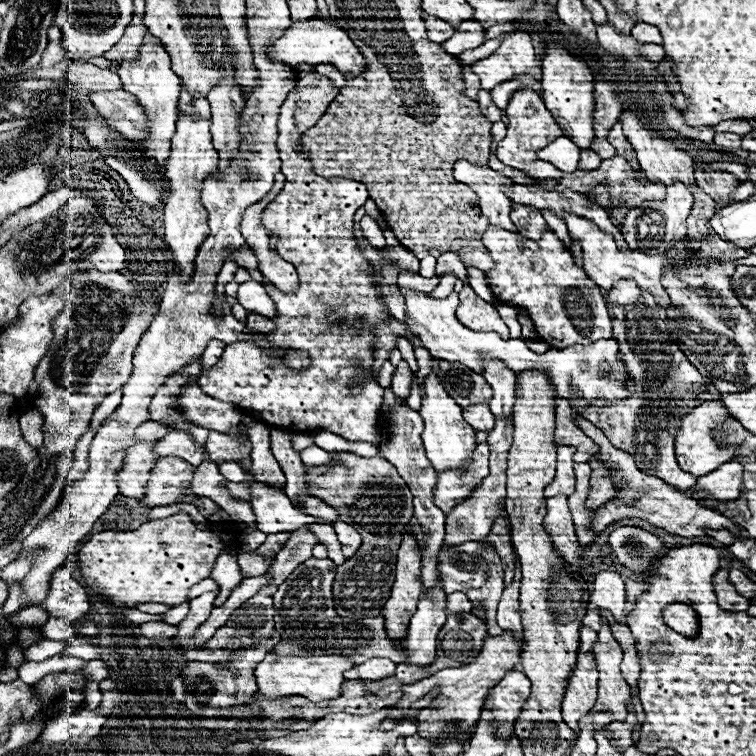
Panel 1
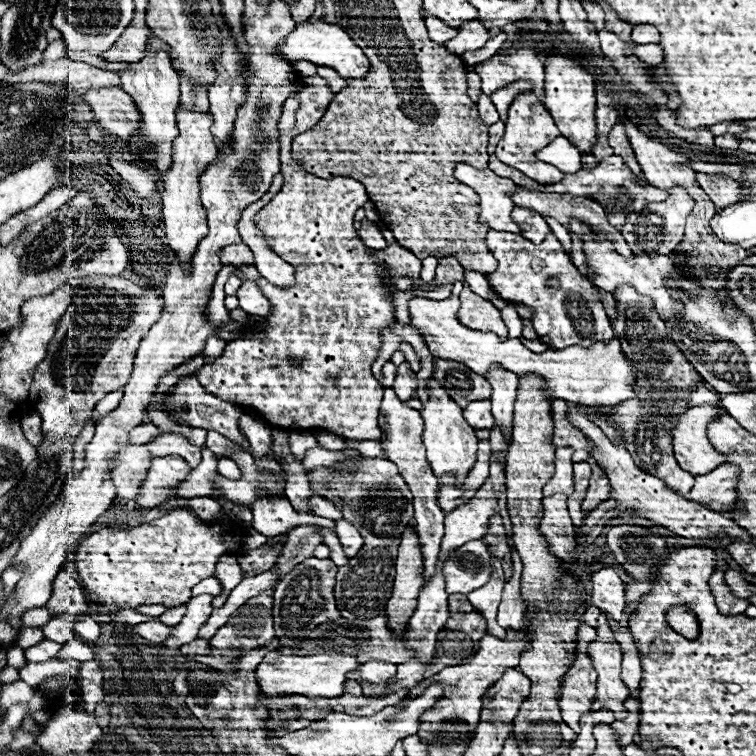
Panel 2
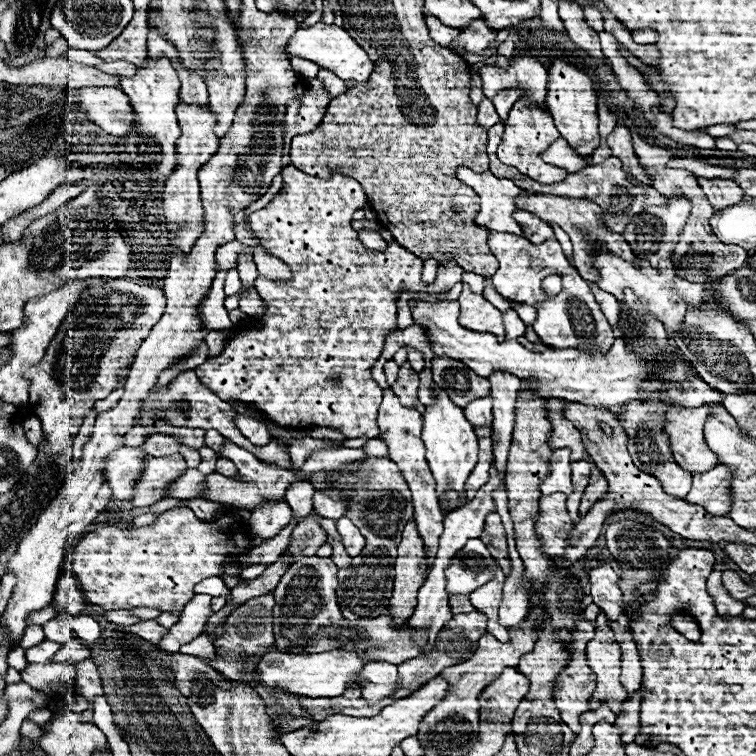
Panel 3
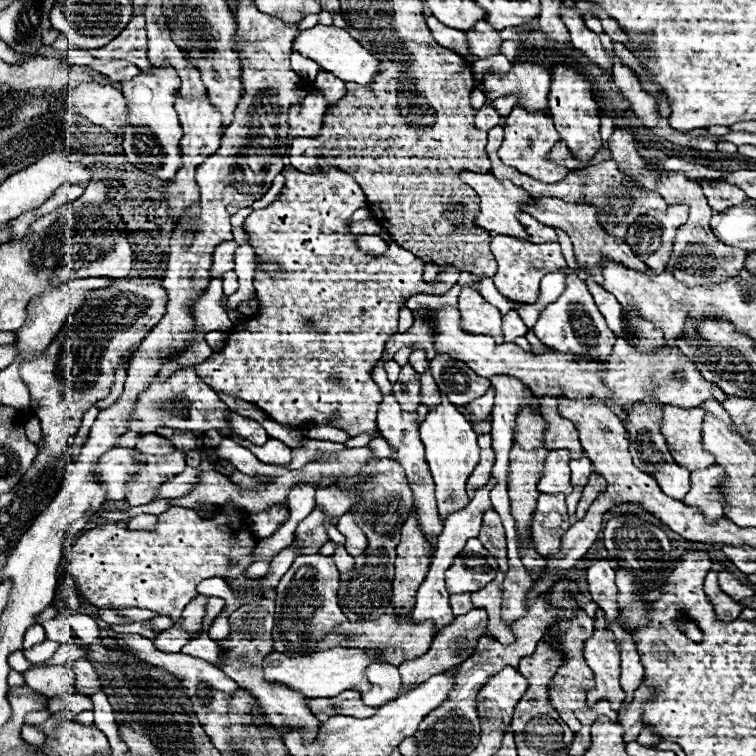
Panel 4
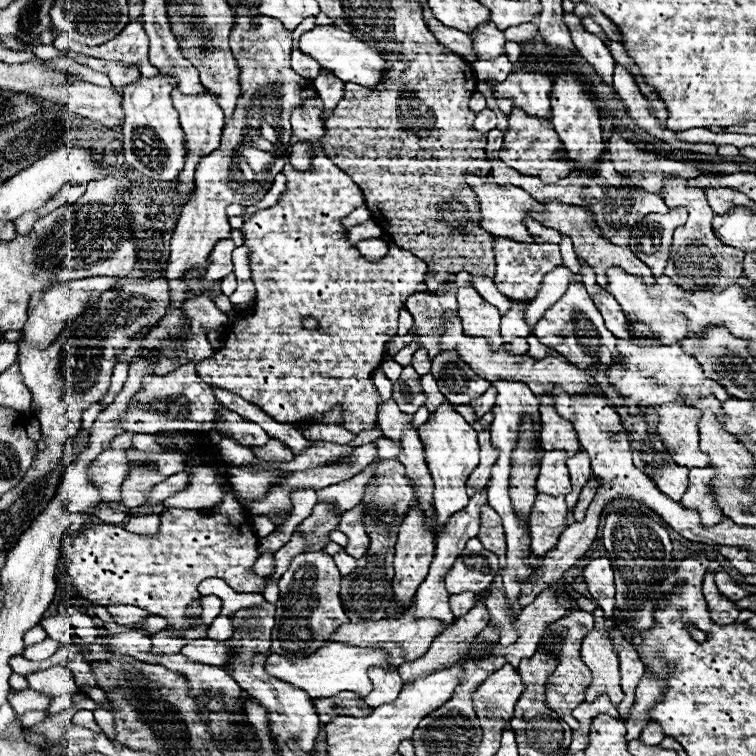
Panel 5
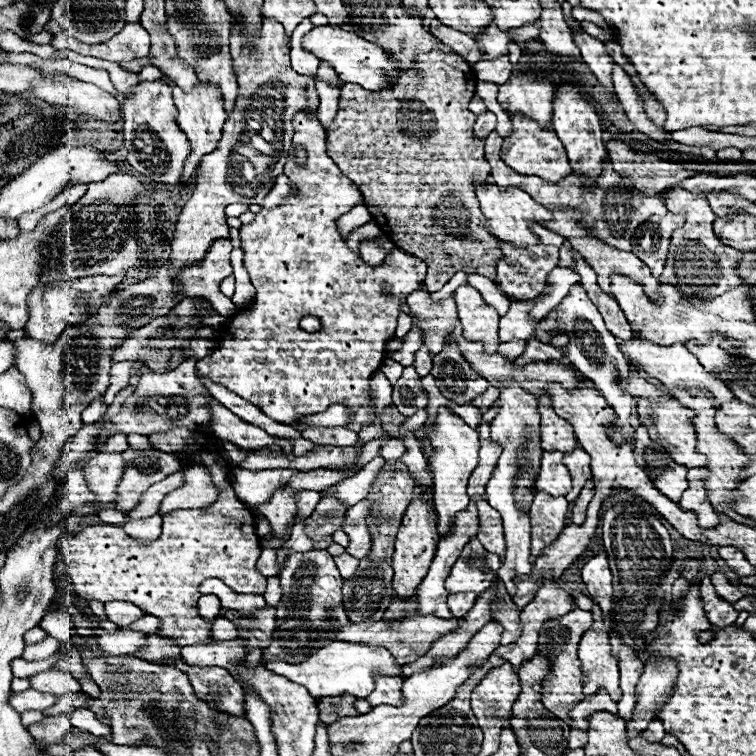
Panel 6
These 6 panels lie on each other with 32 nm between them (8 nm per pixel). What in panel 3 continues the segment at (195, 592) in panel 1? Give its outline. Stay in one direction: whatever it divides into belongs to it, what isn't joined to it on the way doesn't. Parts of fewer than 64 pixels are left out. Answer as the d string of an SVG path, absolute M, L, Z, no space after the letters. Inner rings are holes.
M217 576L204 579L194 588L196 594L210 594L212 597L225 596L228 601L231 598L231 591L226 586L225 592L222 592L222 590L224 590L223 581Z

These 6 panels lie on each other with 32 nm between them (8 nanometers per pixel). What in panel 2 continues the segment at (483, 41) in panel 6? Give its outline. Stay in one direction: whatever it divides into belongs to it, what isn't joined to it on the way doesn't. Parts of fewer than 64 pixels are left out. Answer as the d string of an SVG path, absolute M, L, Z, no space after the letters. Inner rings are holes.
M470 20L470 24L464 24L458 28L458 36L446 44L446 48L458 56L462 56L466 50L480 50L486 46L486 42L492 40L488 28L480 20Z

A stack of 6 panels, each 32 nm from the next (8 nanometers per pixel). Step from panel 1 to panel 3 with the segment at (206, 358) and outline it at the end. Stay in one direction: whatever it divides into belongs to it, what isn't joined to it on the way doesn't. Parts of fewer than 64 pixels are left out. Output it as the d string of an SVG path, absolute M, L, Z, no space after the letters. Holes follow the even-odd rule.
M210 332L210 334L206 334L204 342L208 344L210 356L216 356L216 354L222 352L222 348L224 348L224 334L222 334L222 332Z

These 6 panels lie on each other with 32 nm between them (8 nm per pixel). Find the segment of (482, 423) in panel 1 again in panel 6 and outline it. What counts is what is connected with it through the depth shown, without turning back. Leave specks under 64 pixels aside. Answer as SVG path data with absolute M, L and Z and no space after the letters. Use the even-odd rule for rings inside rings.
M490 386L486 392L482 392L482 394L478 394L476 398L474 398L474 406L478 406L482 412L486 412L490 406L492 406L492 402L494 400L498 400L498 396L500 396L500 390L498 388L494 388L494 386Z

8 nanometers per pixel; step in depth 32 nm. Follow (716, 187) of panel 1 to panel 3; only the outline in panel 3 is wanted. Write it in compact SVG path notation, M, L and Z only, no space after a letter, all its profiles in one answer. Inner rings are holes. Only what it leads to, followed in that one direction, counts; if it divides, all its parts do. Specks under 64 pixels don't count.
M698 178L704 194L708 196L708 202L712 204L712 208L718 212L722 208L728 208L730 204L740 204L744 200L744 192L742 188L738 188L738 184L734 184L732 180L724 180L724 178Z

